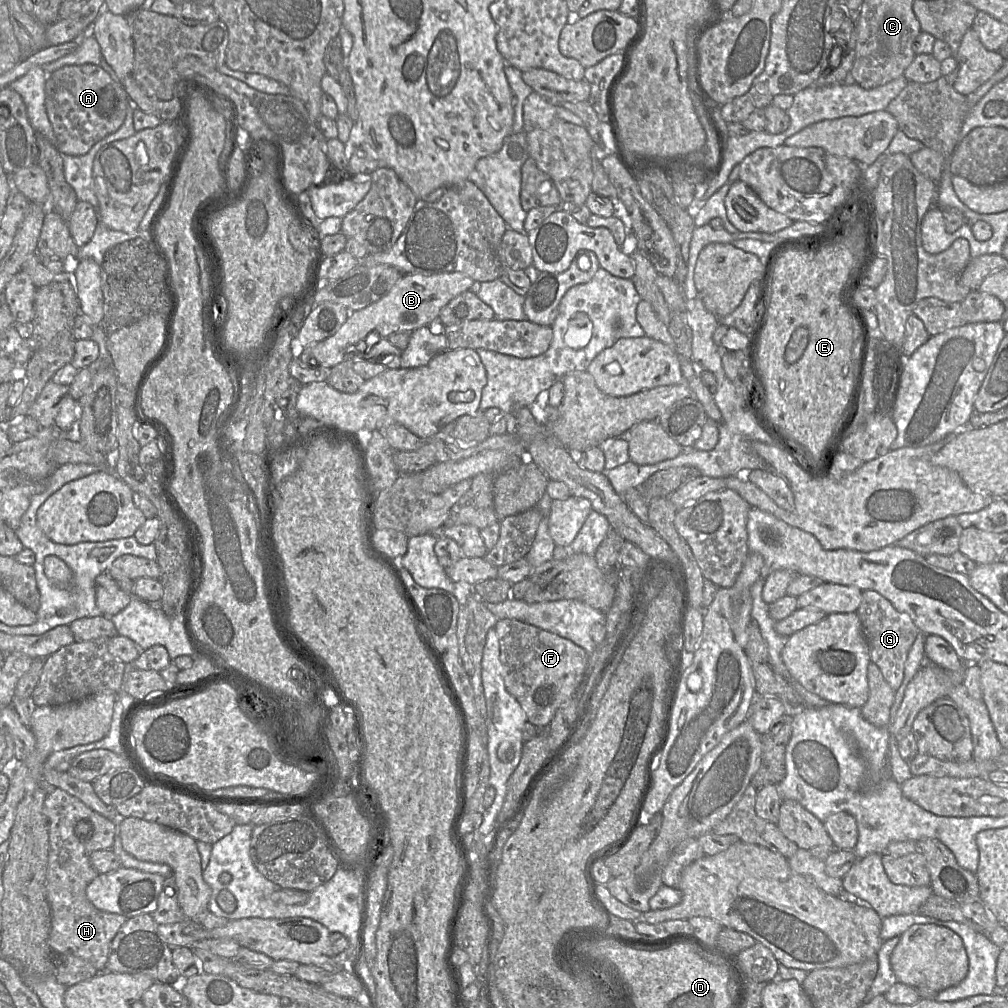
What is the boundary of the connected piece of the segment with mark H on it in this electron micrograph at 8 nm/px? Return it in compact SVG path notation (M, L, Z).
M50 788L47 796L44 800L44 812L48 818L48 832L49 832L49 855L48 855L48 863L47 863L47 877L46 877L46 897L47 901L50 905L51 909L51 930L49 934L48 944L50 949L55 954L72 954L74 956L80 957L89 963L91 963L98 972L106 971L106 964L108 960L110 944L117 934L118 930L121 926L127 921L127 917L115 913L105 912L97 909L87 898L86 889L89 883L96 878L99 873L95 870L90 861L90 855L92 852L97 850L106 850L111 849L114 843L114 835L115 835L115 823L104 816L98 814L93 811L89 807L87 807L81 800L70 795L66 791L60 788Z

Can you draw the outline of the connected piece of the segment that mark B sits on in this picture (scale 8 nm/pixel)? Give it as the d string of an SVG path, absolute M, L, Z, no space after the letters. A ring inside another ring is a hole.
M460 272L433 275L403 274L385 296L361 310L350 312L346 322L334 335L298 351L298 358L309 368L333 368L358 355L356 344L360 340L366 340L373 331L378 332L382 338L387 338L396 332L413 332L428 326L450 300L470 290L473 283L472 278Z

